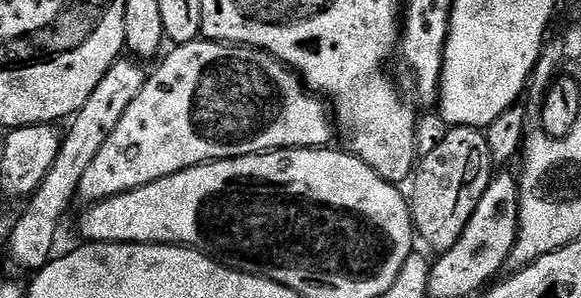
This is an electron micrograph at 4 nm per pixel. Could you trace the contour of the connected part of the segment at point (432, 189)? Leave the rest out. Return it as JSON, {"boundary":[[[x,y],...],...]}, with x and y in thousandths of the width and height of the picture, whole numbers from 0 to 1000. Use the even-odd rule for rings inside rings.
{"boundary":[[[800,419],[778,426],[771,450],[738,507],[721,530],[713,591],[707,597],[709,752],[714,779],[756,856],[775,842],[788,802],[795,802],[795,775],[802,775],[802,748],[809,748],[809,721],[823,695],[836,628],[850,591],[850,544],[843,520],[843,480],[836,480],[833,446]]]}

